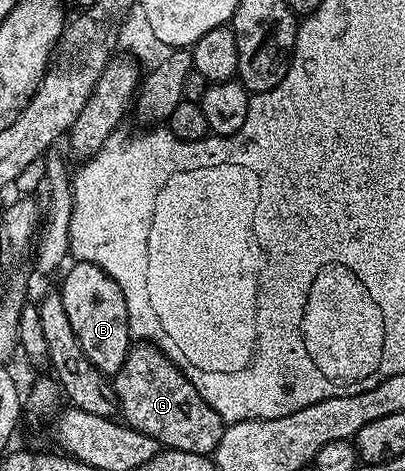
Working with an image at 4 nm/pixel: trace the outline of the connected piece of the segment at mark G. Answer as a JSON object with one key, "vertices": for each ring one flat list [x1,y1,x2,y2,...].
{"vertices":[[138,343,124,359,124,367,113,374,114,394,118,396,120,417,144,435,152,435,165,448,213,454,220,443,224,422,192,387,190,380,174,366,154,343]]}

